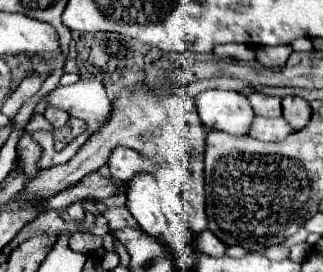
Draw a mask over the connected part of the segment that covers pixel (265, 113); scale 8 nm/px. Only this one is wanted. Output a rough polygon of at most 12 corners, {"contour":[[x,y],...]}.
{"contour":[[250,91],[250,101],[256,115],[280,117],[280,97]]}

